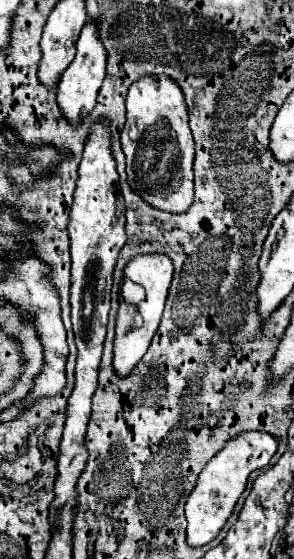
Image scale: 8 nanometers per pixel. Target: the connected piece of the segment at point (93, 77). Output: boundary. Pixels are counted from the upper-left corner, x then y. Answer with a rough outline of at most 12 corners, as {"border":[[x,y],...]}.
{"border":[[96,21],[84,25],[56,99],[80,123],[106,75]]}

